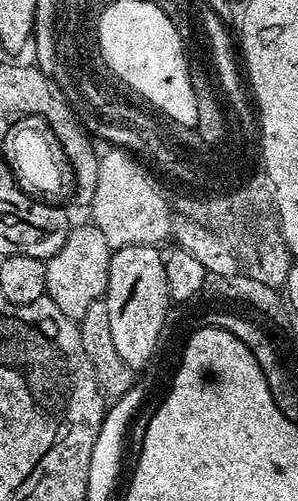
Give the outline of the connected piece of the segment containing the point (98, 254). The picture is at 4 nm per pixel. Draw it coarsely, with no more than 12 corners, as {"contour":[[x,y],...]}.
{"contour":[[93,222],[46,262],[46,295],[70,319],[108,291],[113,251]]}

